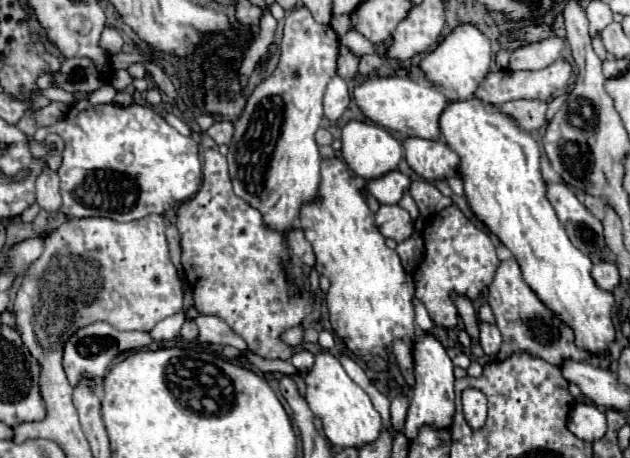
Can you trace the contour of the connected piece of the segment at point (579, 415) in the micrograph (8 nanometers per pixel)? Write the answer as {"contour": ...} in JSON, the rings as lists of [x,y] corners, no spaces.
{"contour":[[[576,404],[568,416],[568,430],[586,442],[596,442],[606,432],[606,416],[594,404]]]}

